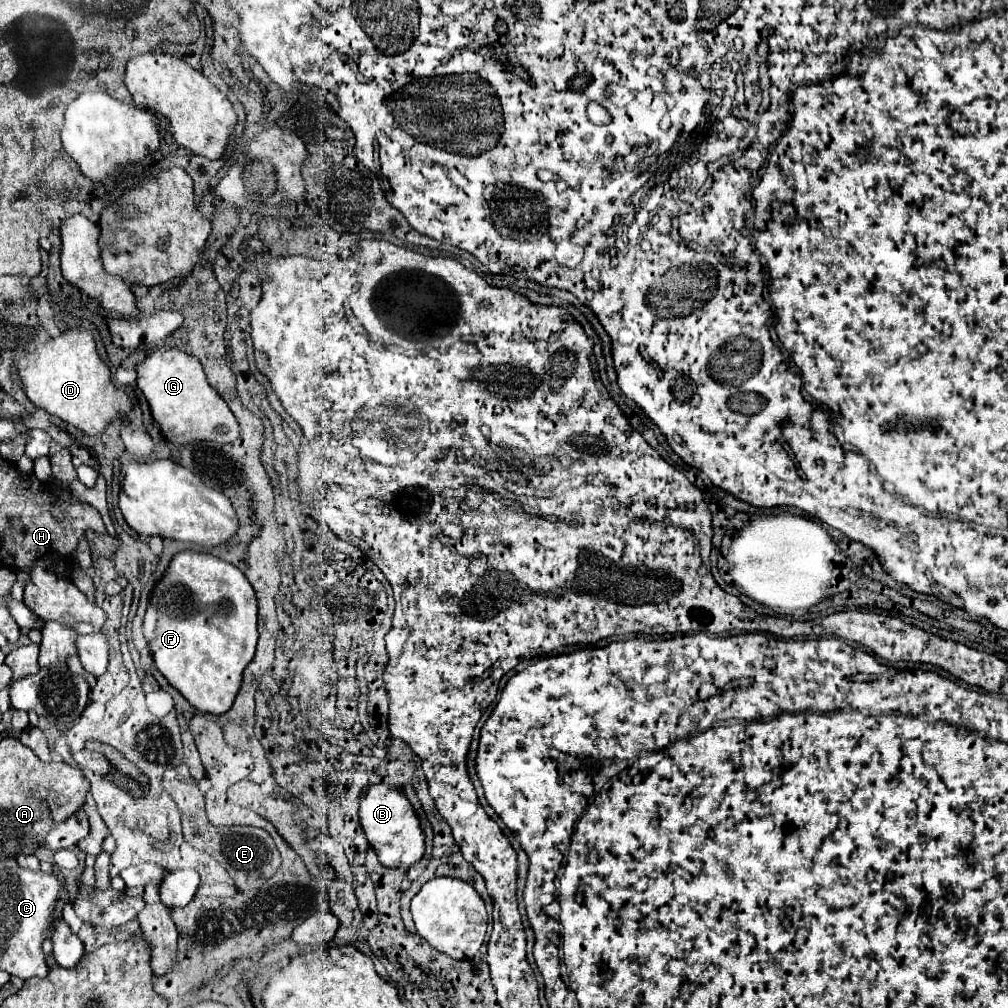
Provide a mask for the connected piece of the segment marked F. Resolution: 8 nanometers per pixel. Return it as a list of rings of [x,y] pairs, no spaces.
[[[177,553],[153,589],[143,635],[159,673],[199,711],[223,715],[241,687],[241,673],[255,655],[257,599],[247,577],[209,553]]]

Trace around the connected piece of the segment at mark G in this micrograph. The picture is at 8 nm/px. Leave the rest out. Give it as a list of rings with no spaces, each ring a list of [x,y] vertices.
[[[161,347],[137,365],[137,387],[149,401],[153,419],[171,443],[231,443],[239,437],[239,423],[221,395],[211,389],[201,363],[177,347]]]

